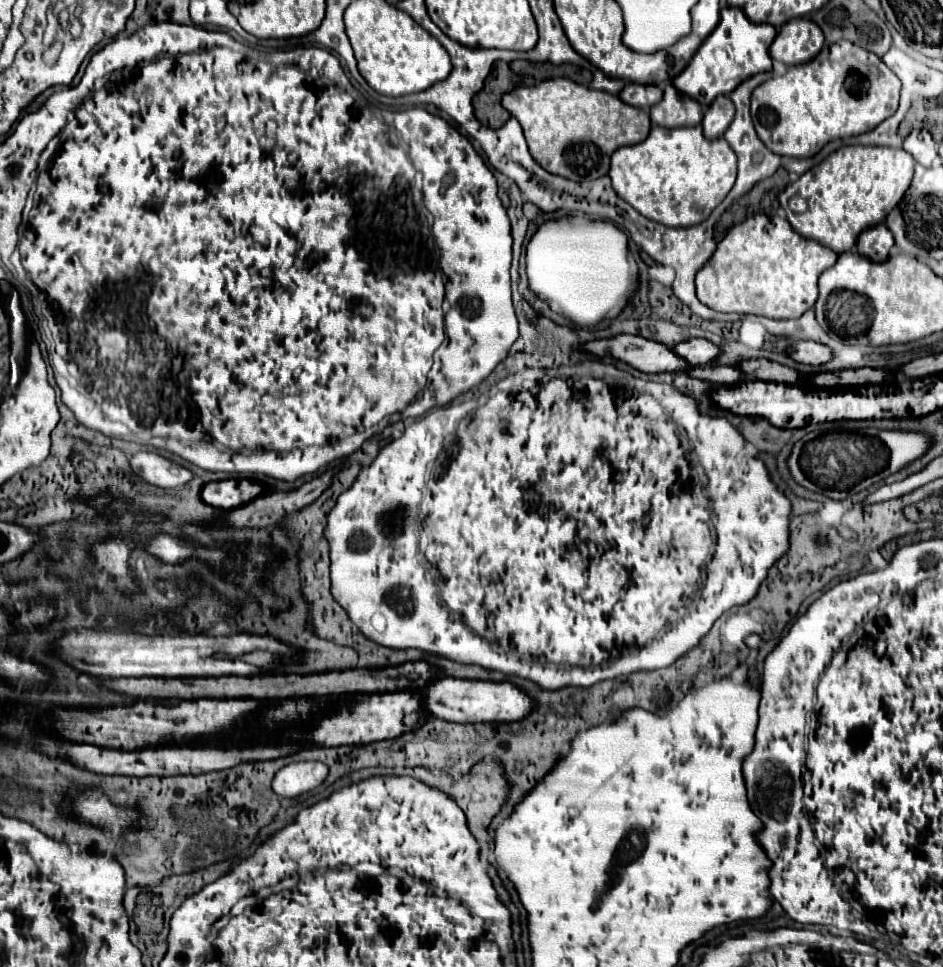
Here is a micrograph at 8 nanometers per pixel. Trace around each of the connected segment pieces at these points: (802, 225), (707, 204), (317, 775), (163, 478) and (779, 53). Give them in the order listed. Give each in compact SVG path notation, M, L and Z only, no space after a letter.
M840 146L818 166L790 182L778 196L794 232L830 246L842 254L854 248L862 230L882 224L894 204L900 202L914 176L914 158L890 146Z
M700 124L682 128L652 126L644 142L622 146L612 154L610 178L616 194L648 220L670 228L688 228L704 222L734 186L736 154L724 138L708 140Z
M292 762L280 768L272 780L272 790L278 796L298 796L324 782L328 770L322 762Z
M154 452L134 454L130 458L130 466L148 484L160 486L160 488L178 488L182 484L188 484L194 478L194 474L188 468L172 460L166 460Z
M792 18L786 22L770 46L770 56L788 66L814 58L824 46L824 34L810 18Z

